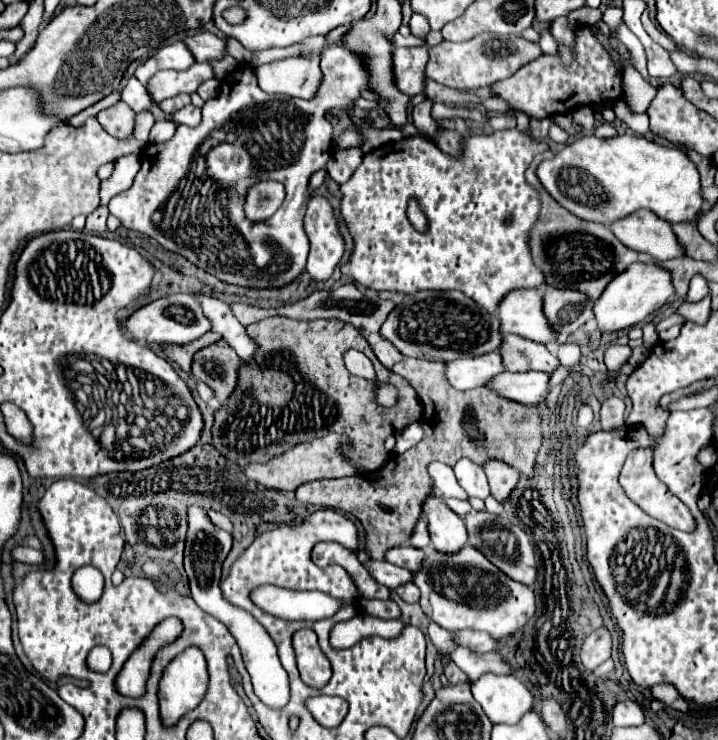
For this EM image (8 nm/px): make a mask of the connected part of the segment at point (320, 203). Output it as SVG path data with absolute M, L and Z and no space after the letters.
M313 196L309 200L305 232L311 244L307 258L307 274L313 280L329 280L343 258L345 240L337 230L333 206L323 196Z

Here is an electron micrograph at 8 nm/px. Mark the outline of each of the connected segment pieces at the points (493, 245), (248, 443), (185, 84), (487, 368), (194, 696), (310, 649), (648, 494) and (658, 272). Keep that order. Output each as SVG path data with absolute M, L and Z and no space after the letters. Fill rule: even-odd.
M517 128L513 130L501 130L501 132L495 132L491 136L471 136L467 138L467 144L465 144L465 154L461 158L449 158L445 156L443 152L439 152L437 144L423 136L423 134L415 134L415 136L407 136L395 144L385 144L373 152L368 152L361 162L361 166L353 172L353 176L341 184L341 194L343 194L343 208L341 208L341 214L347 218L347 224L349 224L349 232L353 234L353 240L355 240L355 246L353 246L353 254L349 258L349 262L344 264L340 270L343 275L349 275L355 282L365 286L365 288L371 288L371 290L377 290L377 292L401 292L401 294L415 294L417 290L461 290L465 296L469 296L471 300L475 300L481 308L487 308L487 312L495 312L499 302L511 292L511 290L519 290L519 288L539 288L539 286L547 286L547 280L543 276L543 272L539 272L539 268L533 264L533 258L531 258L531 248L529 248L529 234L531 234L531 228L535 226L535 220L539 216L539 208L541 208L541 202L539 202L539 192L527 184L525 180L525 170L527 166L531 164L531 160L535 158L535 154L539 152L545 152L549 150L549 146L545 142L537 142L533 140L529 134L521 134ZM415 196L423 208L423 212L429 222L429 232L427 234L421 234L417 232L411 222L407 220L405 216L405 210L407 210L407 202L409 198ZM505 218L511 218L509 224L505 224Z
M283 316L265 318L261 322L255 322L247 326L247 334L261 346L259 356L251 364L243 364L239 370L239 384L229 398L229 402L215 412L215 424L213 424L213 446L219 448L219 452L239 466L247 466L251 462L265 464L267 460L287 452L291 446L291 438L297 434L317 434L317 432L345 432L353 444L353 462L359 466L359 470L373 472L379 470L387 458L389 452L385 450L385 438L399 434L409 424L421 420L421 404L417 406L417 392L397 374L397 388L399 388L399 402L393 408L383 408L375 402L371 394L371 380L357 378L349 374L349 370L343 364L343 352L353 348L363 352L371 362L375 370L387 370L377 356L373 354L367 340L361 336L357 328L351 324L345 324L337 318L329 320L313 320L313 322L299 322Z
M195 62L191 68L187 68L183 72L163 70L151 80L151 94L155 96L155 102L161 102L165 98L173 98L181 92L191 94L207 78L215 78L215 72L209 66L209 62Z
M489 352L475 358L453 360L447 364L447 380L457 390L483 388L489 380L503 374L505 366L499 352Z
M187 648L185 652L181 652L163 672L163 678L159 682L159 706L161 706L161 718L163 724L175 724L175 720L179 720L179 716L183 716L187 710L193 710L205 696L207 692L207 682L209 682L209 674L207 674L207 662L205 656L199 648Z
M301 628L293 636L293 648L297 654L297 664L301 680L307 686L323 688L331 678L331 664L317 644L317 636L309 628Z
M643 448L643 450L635 450L627 456L627 462L621 470L621 476L619 476L619 484L623 486L625 494L639 506L643 508L649 516L657 518L657 520L663 520L665 524L669 524L671 528L677 528L677 530L685 530L685 532L691 532L695 528L695 520L689 512L689 508L679 500L675 498L669 491L668 487L655 476L653 472L653 448Z
M631 264L627 272L621 272L611 280L601 298L595 302L595 318L601 332L617 332L623 328L637 326L647 316L665 306L675 294L671 272L659 264Z

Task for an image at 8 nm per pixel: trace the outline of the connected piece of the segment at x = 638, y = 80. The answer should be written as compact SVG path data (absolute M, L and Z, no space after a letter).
M625 68L623 70L623 90L625 90L625 104L629 106L631 112L641 114L647 110L651 98L655 96L655 86L647 82L635 68Z

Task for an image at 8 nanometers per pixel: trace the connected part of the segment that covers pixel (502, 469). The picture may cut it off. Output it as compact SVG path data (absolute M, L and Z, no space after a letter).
M489 460L483 470L487 474L493 498L499 504L503 504L511 496L511 492L517 488L519 472L511 466L507 466L505 462L499 462L499 460Z

